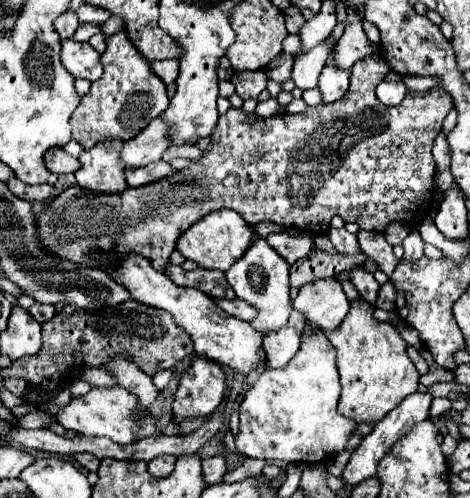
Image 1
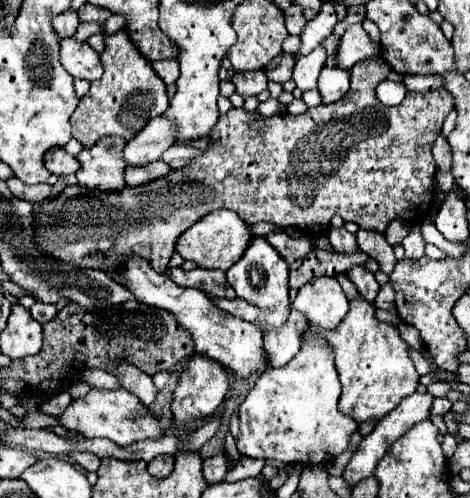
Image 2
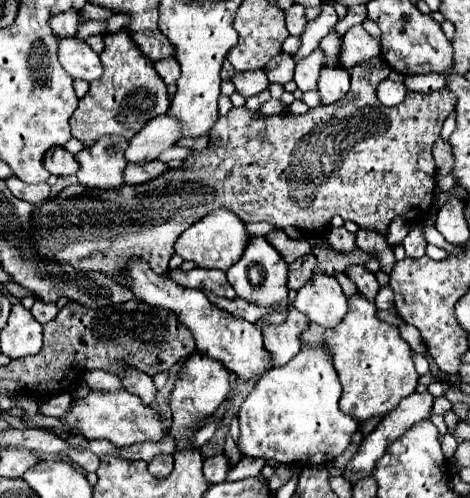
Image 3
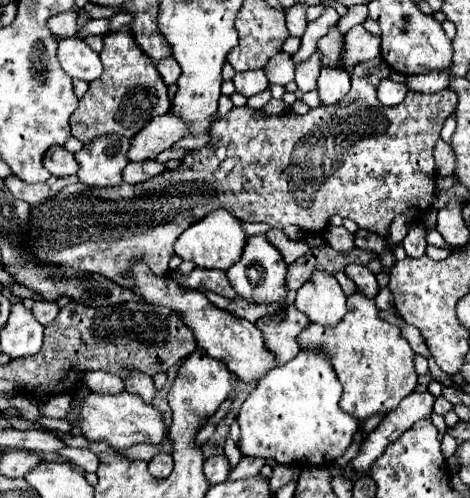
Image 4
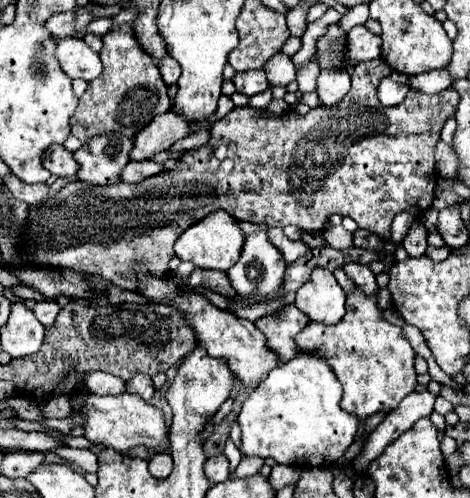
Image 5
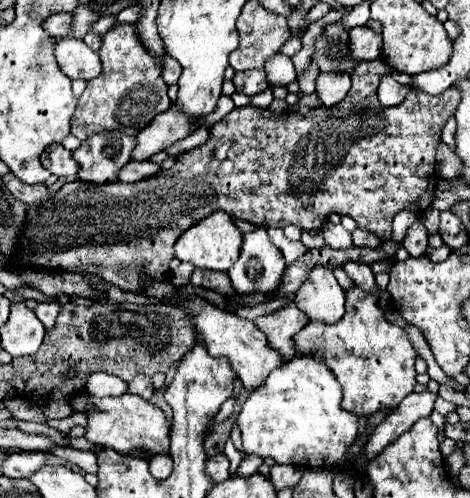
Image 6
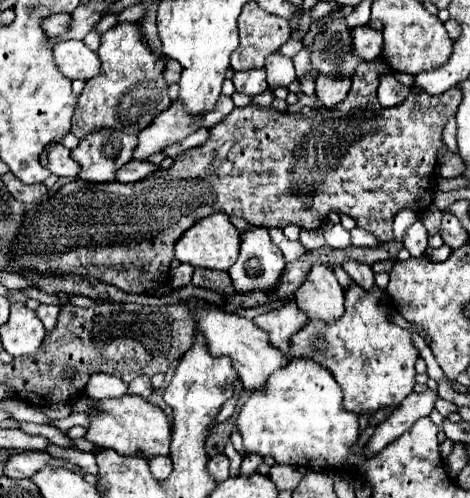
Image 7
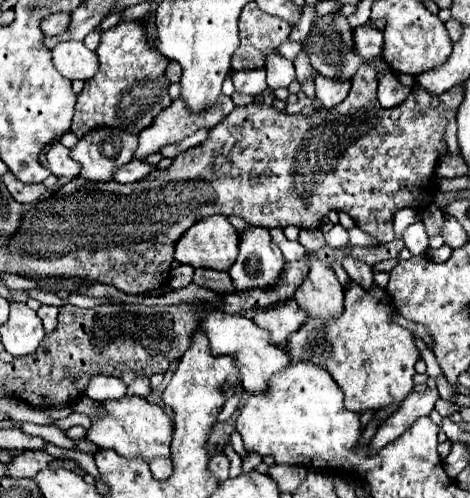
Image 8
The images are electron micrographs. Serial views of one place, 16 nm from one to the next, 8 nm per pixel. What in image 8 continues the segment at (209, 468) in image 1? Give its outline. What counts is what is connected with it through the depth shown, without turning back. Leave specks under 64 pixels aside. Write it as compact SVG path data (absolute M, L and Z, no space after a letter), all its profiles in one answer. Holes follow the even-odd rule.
M216 454L216 456L212 456L212 458L210 458L210 464L208 464L210 472L216 476L218 482L224 482L224 480L228 478L228 466L230 466L230 462L228 462L226 454Z

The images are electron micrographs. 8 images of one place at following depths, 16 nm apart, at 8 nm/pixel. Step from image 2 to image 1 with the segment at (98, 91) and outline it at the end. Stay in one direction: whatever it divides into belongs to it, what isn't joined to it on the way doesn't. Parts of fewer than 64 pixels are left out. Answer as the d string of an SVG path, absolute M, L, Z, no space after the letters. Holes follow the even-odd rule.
M124 32L106 38L106 52L102 54L102 64L102 78L92 82L90 90L82 96L82 102L70 118L72 138L84 150L90 150L92 146L108 138L130 140L140 134L152 118L168 108L166 84L150 70L150 64L140 56L128 36L124 36Z

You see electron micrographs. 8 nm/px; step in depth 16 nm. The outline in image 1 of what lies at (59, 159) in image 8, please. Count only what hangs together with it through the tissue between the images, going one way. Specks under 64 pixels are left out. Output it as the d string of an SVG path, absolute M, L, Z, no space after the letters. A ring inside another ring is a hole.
M54 148L46 154L46 168L54 174L74 174L80 170L80 162L68 156L62 148Z

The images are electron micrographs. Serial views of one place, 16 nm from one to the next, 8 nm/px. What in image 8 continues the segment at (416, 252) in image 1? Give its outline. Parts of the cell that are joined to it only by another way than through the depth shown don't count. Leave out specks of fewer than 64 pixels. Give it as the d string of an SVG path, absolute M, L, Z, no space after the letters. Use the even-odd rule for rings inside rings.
M418 220L418 222L414 222L412 226L408 226L406 230L404 230L404 244L406 244L406 248L414 254L414 256L420 256L420 254L424 254L426 252L426 248L428 248L428 236L426 236L426 228L424 228L424 224Z

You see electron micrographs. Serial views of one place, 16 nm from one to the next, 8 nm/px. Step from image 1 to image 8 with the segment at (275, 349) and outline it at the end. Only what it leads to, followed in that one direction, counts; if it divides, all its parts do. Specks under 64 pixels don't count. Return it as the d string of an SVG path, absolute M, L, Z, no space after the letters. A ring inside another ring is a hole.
M286 300L282 306L262 312L254 318L254 322L260 328L270 332L272 344L280 346L280 350L286 354L288 354L288 336L296 332L300 324L304 324L304 320L306 320L306 312L302 312L294 300Z

